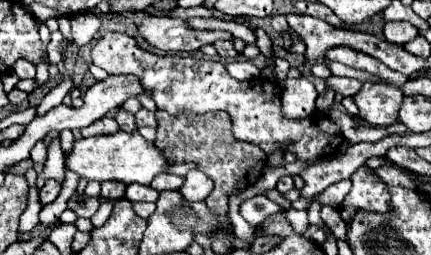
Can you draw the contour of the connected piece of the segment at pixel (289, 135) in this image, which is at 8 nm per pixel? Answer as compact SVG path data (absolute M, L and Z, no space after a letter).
M114 32L114 40L98 40L96 46L90 52L90 58L96 66L100 66L102 70L106 70L108 74L134 74L142 88L148 90L148 94L152 96L152 100L156 102L158 110L166 110L172 116L180 116L180 114L206 114L210 110L224 110L230 114L232 124L234 124L234 136L238 140L246 140L246 142L256 142L266 154L274 152L276 146L282 146L286 152L294 152L298 158L316 158L316 156L330 156L338 150L338 146L344 142L344 136L340 132L340 128L330 122L326 118L326 114L320 114L318 110L304 120L286 120L282 118L280 112L280 86L268 82L268 80L254 80L254 82L240 82L234 80L228 72L226 66L218 60L210 60L210 58L182 58L182 56L158 56L158 54L150 54L146 50L142 50L138 46L138 42L122 32Z

